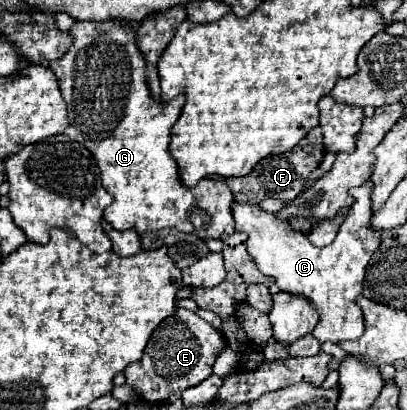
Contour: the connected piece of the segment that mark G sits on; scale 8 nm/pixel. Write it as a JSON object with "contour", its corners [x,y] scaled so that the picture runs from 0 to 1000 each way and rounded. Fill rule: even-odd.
{"contour":[[[189,54],[174,73],[184,83],[184,112],[165,122],[165,132],[120,156],[145,195],[145,215],[165,249],[165,288],[170,307],[160,327],[184,337],[238,390],[248,410],[253,459],[278,478],[278,493],[258,507],[253,532],[283,561],[332,561],[337,571],[396,561],[396,556],[435,556],[440,566],[489,571],[489,580],[548,580],[548,571],[572,571],[572,473],[553,454],[548,439],[499,434],[479,459],[459,459],[440,444],[437,405],[415,371],[415,322],[435,298],[450,234],[400,254],[381,249],[366,234],[366,215],[356,205],[356,146],[332,112],[332,83],[317,68],[302,68],[297,54]]]}

